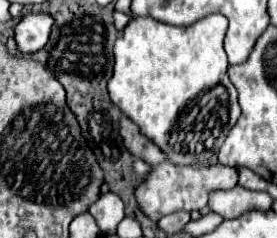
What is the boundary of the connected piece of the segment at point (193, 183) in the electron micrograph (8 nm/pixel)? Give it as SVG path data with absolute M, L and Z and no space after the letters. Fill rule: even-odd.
M164 161L152 169L148 179L136 187L136 199L140 209L154 221L158 221L164 215L176 213L176 211L200 211L208 205L208 195L212 191L220 189L234 189L238 183L238 173L232 167L224 165L212 165L212 167L186 167L186 165L174 165L170 161Z

